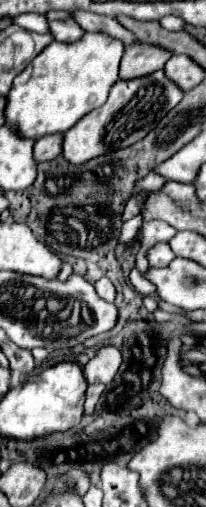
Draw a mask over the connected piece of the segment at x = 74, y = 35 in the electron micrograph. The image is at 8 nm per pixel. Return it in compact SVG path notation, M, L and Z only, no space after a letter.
M68 18L68 20L50 22L50 34L60 42L76 42L86 34L86 30L80 28L72 18Z

